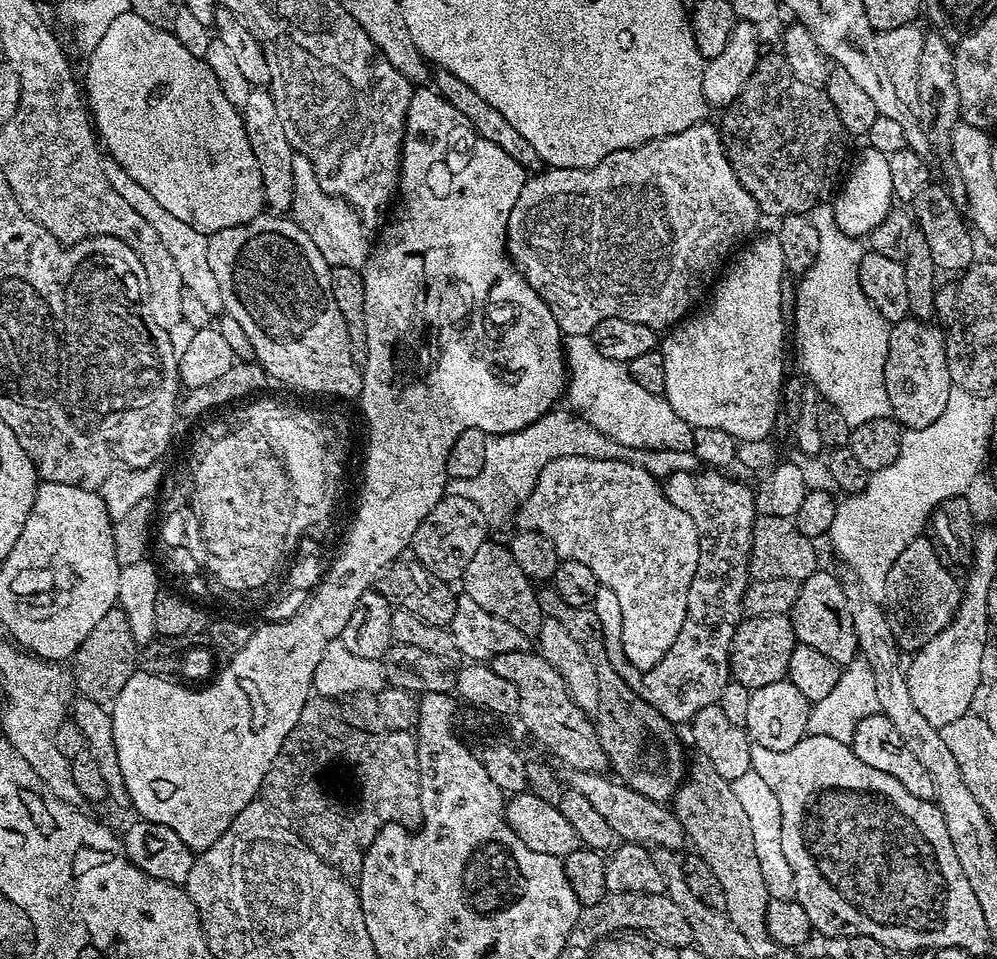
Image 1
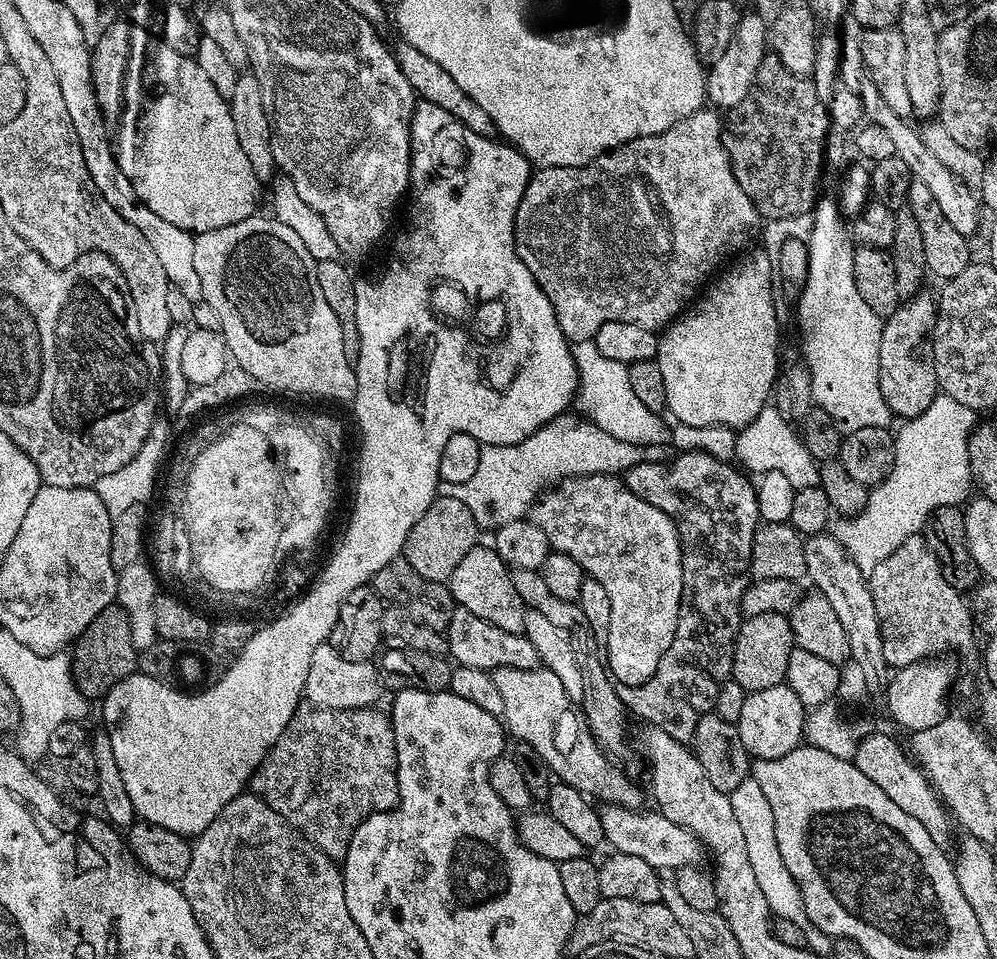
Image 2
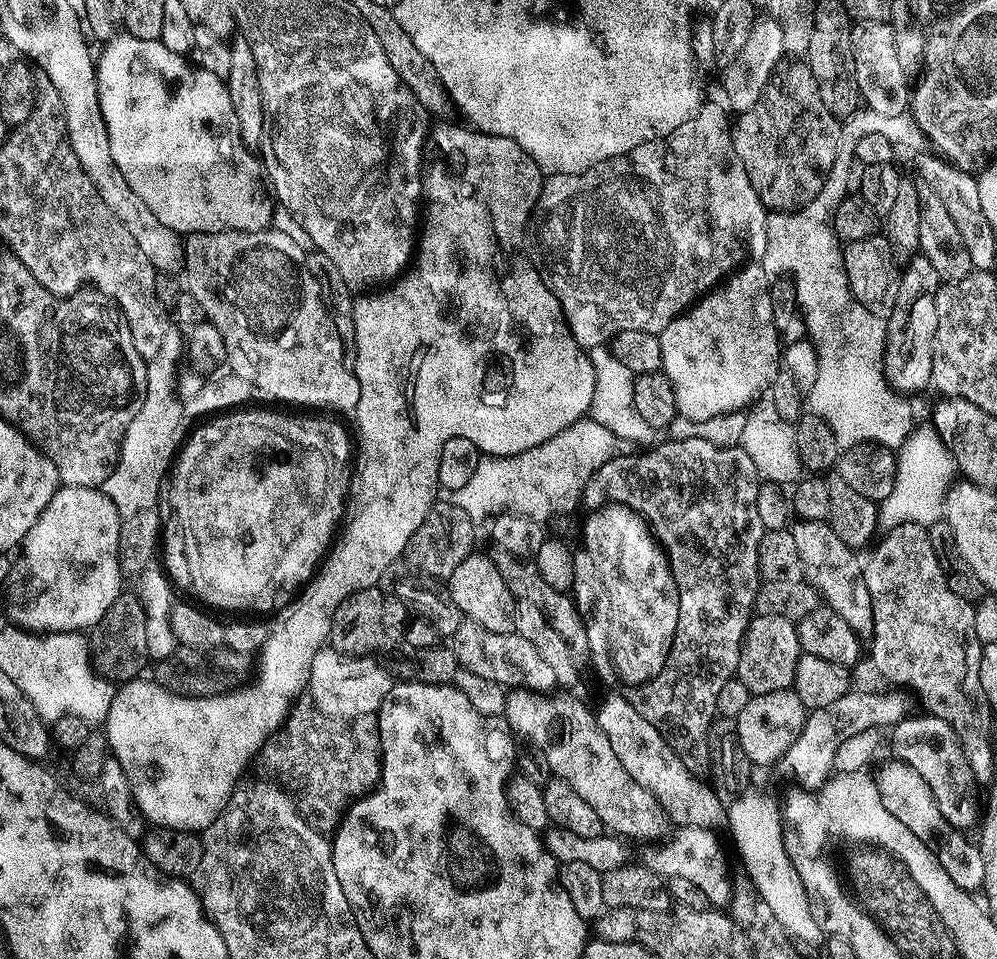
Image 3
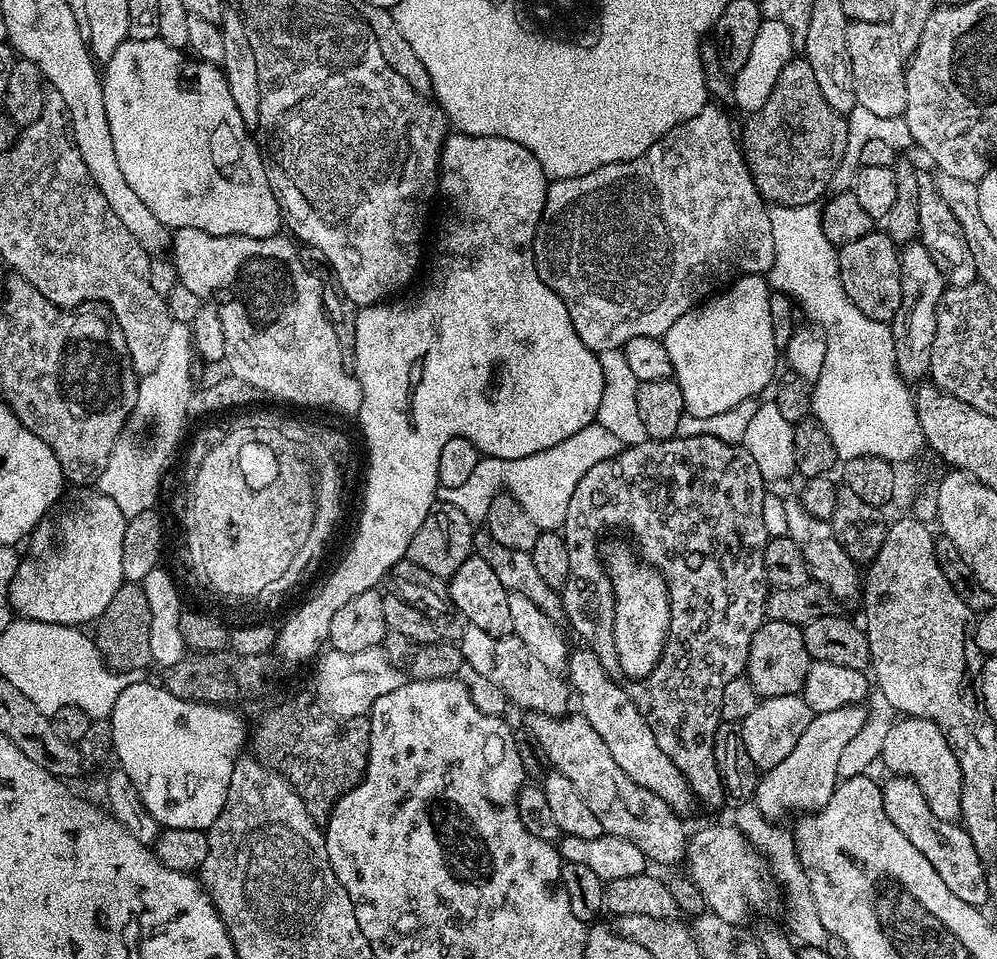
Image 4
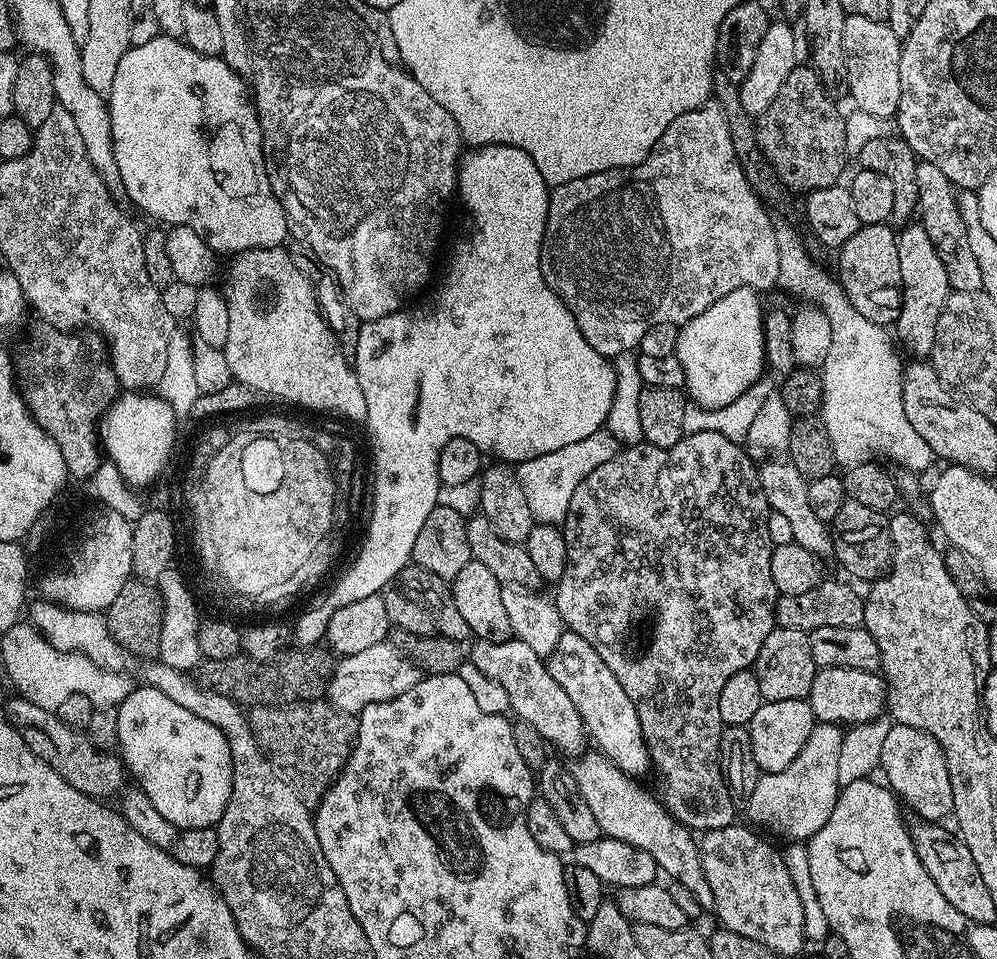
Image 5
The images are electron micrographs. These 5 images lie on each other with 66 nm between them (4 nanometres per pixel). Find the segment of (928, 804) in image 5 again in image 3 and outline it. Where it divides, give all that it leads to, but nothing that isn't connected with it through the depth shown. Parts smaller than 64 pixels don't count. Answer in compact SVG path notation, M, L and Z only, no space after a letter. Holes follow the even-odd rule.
M927 714L919 715L909 715L897 722L891 729L892 748L896 751L893 752L895 759L906 762L911 768L918 770L918 774L922 774L926 786L930 786L930 794L934 794L934 802L938 802L938 810L942 810L942 814L955 828L968 830L968 827L972 823L975 825L978 820L978 808L976 812L976 783L978 783L978 777L972 770L968 755L964 752L964 747L960 744L960 738L956 731L942 718Z

